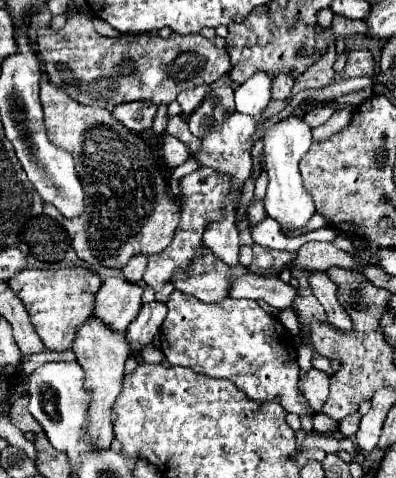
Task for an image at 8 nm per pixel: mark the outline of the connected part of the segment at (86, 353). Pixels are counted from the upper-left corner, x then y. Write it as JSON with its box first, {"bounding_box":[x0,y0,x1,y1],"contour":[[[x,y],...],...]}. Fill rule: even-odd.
{"bounding_box":[72,318,128,446],"contour":[[[90,318],[78,332],[72,346],[78,364],[86,374],[86,388],[92,392],[92,404],[88,410],[88,432],[98,440],[100,446],[110,446],[114,440],[112,432],[112,406],[122,390],[124,380],[124,362],[128,360],[128,342],[124,334],[110,330],[104,322]]]}

